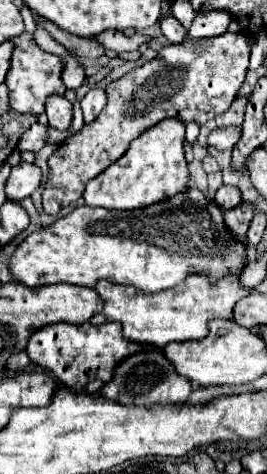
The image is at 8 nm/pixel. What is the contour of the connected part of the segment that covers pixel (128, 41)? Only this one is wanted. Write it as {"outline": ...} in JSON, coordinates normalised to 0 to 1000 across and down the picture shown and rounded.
{"outline":[[[386,65],[386,74],[356,78],[363,86],[378,86],[386,95],[401,95],[416,108],[431,112],[461,112],[461,108],[513,108],[528,91],[558,91],[566,78],[551,74],[521,74],[506,70],[498,78],[468,78],[446,65]]]}

